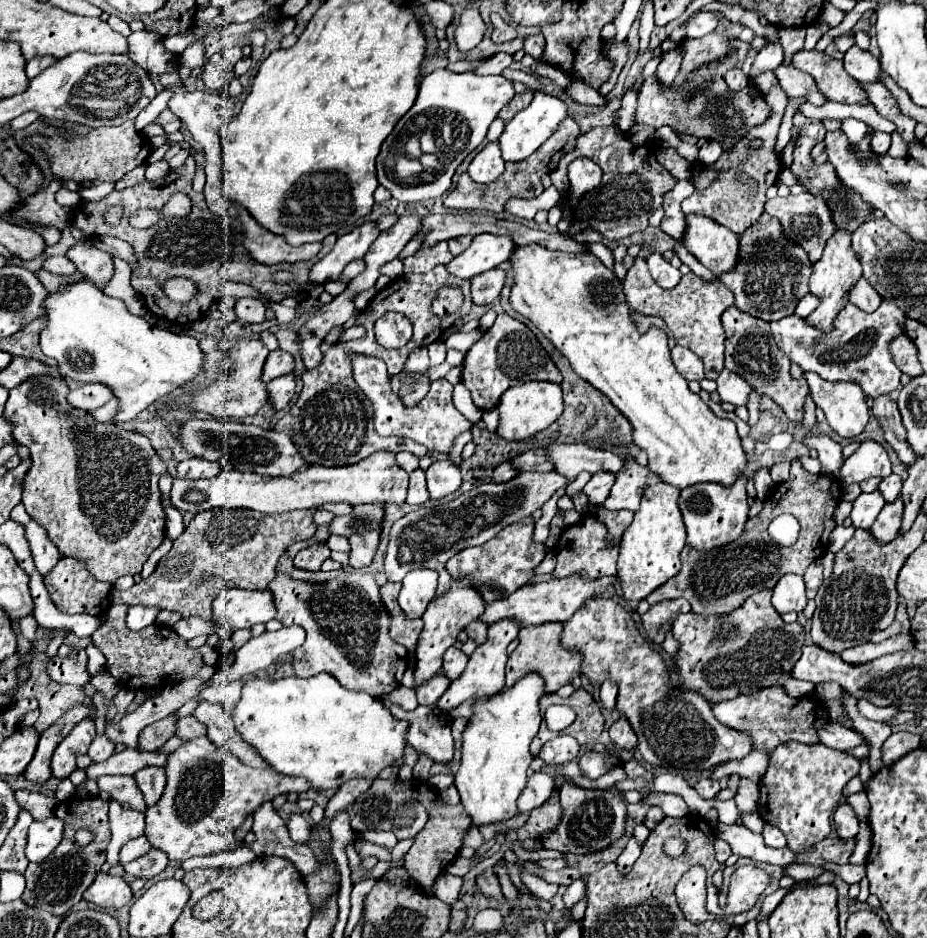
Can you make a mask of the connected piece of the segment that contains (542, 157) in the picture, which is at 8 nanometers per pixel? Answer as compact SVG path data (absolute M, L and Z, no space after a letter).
M567 117L559 129L547 139L547 143L543 143L543 147L539 147L539 151L535 151L535 155L527 157L525 161L519 161L519 163L507 163L505 165L505 171L499 179L495 179L493 183L487 183L487 185L479 185L475 183L467 173L463 173L457 181L457 187L445 197L443 205L447 209L461 209L461 211L477 211L477 209L485 209L485 211L491 211L491 213L501 213L503 211L503 205L509 197L525 197L525 199L533 199L533 197L539 197L543 193L543 183L541 183L541 177L555 171L555 167L559 165L559 161L575 149L575 139L581 135L581 129L577 125L577 121L573 117Z

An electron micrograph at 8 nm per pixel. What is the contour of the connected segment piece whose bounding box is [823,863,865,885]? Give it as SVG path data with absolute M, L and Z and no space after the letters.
M826 863L823 865L826 871L837 873L845 883L859 883L865 877L865 865L836 865L833 863Z

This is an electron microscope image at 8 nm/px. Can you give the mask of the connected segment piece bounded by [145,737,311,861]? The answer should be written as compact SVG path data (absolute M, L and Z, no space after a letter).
M207 737L185 741L169 755L165 769L167 787L159 803L147 807L145 835L149 843L165 851L171 861L185 861L193 855L213 855L241 847L243 841L235 839L235 829L263 801L271 801L279 793L303 793L311 789L307 779L243 765L231 751L211 743Z

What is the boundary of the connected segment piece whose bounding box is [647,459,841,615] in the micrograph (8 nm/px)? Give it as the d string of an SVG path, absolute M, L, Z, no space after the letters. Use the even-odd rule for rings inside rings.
M795 459L791 463L791 475L787 483L775 485L775 499L765 499L763 511L747 521L741 539L735 539L733 543L717 547L713 551L695 551L691 547L685 547L681 571L647 597L649 605L655 605L663 599L685 597L695 613L727 613L733 611L733 607L739 607L745 601L745 597L757 593L759 589L775 587L777 579L781 579L783 575L803 575L805 569L815 559L819 559L829 547L829 533L835 529L833 509L839 503L839 495L841 487L837 479L821 473L813 475L805 471L803 465ZM785 513L795 515L801 523L799 539L791 547L781 547L773 543L767 535L767 527L772 519Z

